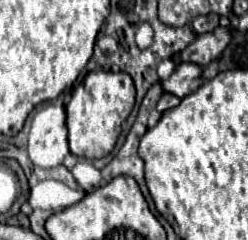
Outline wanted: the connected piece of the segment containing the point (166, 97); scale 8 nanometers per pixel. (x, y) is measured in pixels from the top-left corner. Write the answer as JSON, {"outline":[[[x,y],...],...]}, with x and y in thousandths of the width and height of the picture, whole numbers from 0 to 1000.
{"outline":[[[661,388],[661,396],[645,404],[645,421],[637,421],[629,454],[637,454],[645,471],[661,471],[669,454],[694,454],[694,446],[710,446],[718,429],[726,429],[726,413],[718,413],[710,396],[694,396],[694,388]]]}

